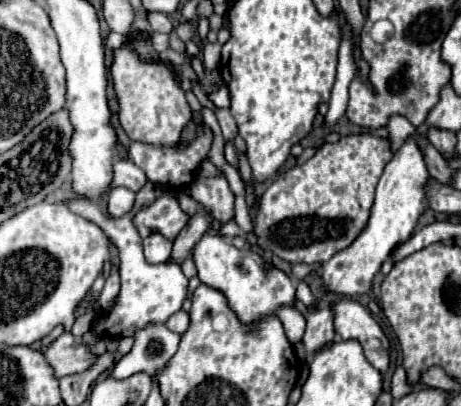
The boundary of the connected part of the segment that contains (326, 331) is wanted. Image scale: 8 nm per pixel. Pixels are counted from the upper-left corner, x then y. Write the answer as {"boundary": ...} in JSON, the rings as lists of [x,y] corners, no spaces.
{"boundary":[[[297,299],[294,307],[305,316],[305,336],[301,344],[307,354],[317,354],[325,344],[333,342],[335,330],[333,330],[333,312],[329,306],[315,312],[308,312],[308,308]]]}

